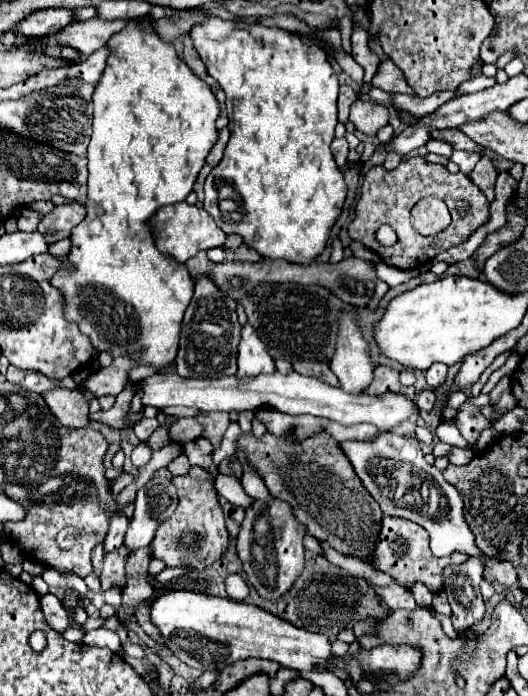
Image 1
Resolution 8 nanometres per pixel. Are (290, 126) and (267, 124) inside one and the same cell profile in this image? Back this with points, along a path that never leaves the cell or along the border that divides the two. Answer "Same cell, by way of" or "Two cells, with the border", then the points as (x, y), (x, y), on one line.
Same cell, by way of (279, 120)

